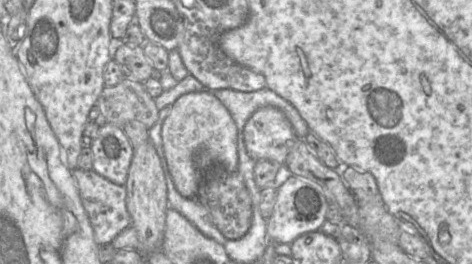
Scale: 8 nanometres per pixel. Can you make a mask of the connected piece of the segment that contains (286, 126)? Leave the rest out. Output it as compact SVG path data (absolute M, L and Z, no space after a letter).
M271 106L262 107L254 112L246 122L243 133L247 153L253 160L271 160L282 166L286 164L292 142L297 138L285 114Z

